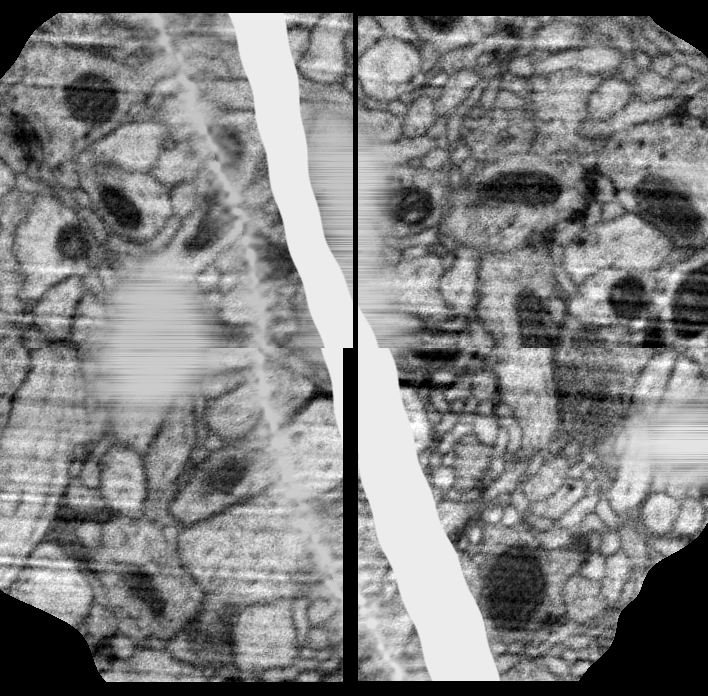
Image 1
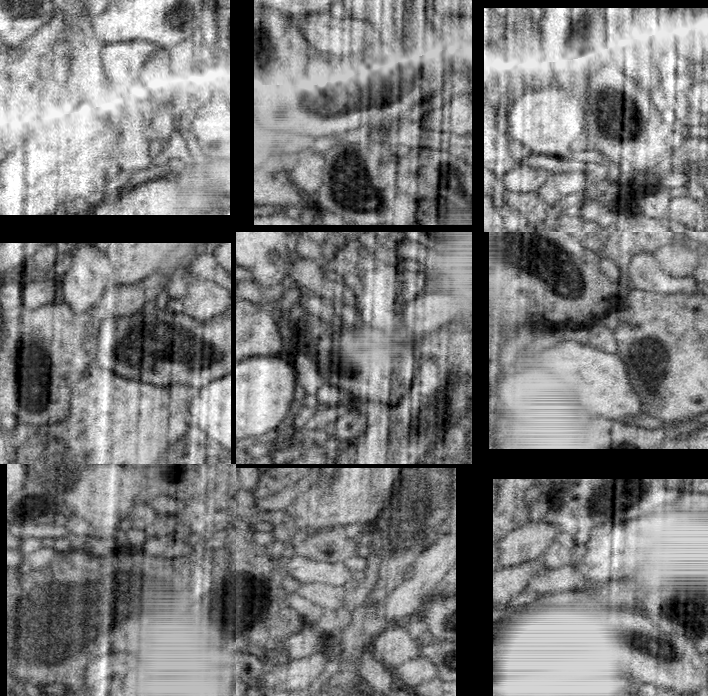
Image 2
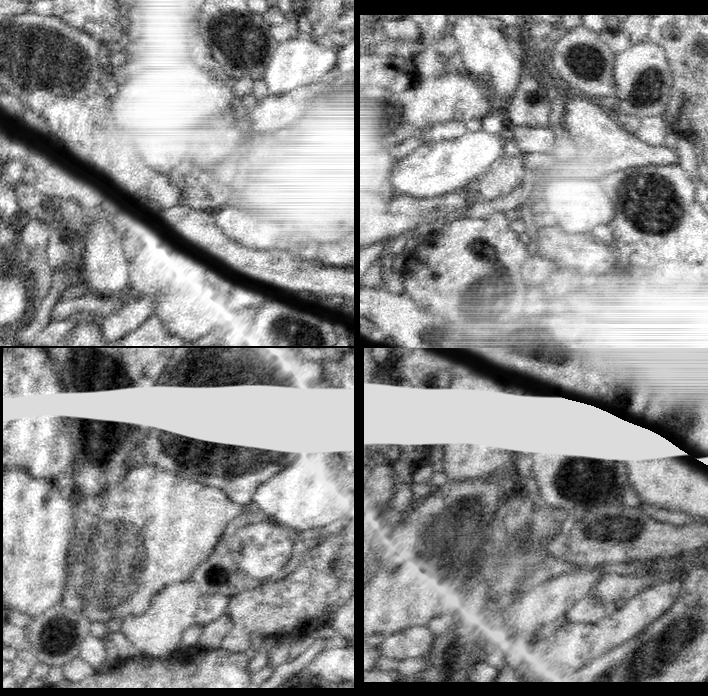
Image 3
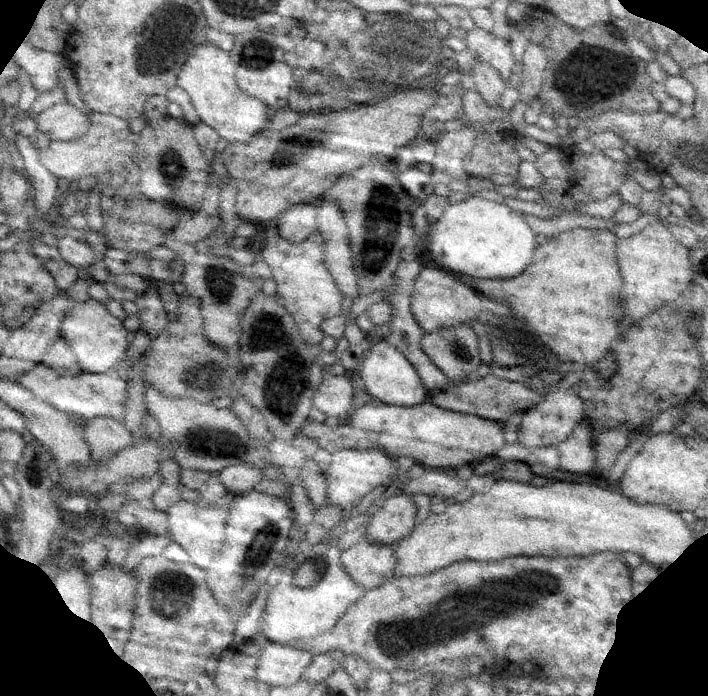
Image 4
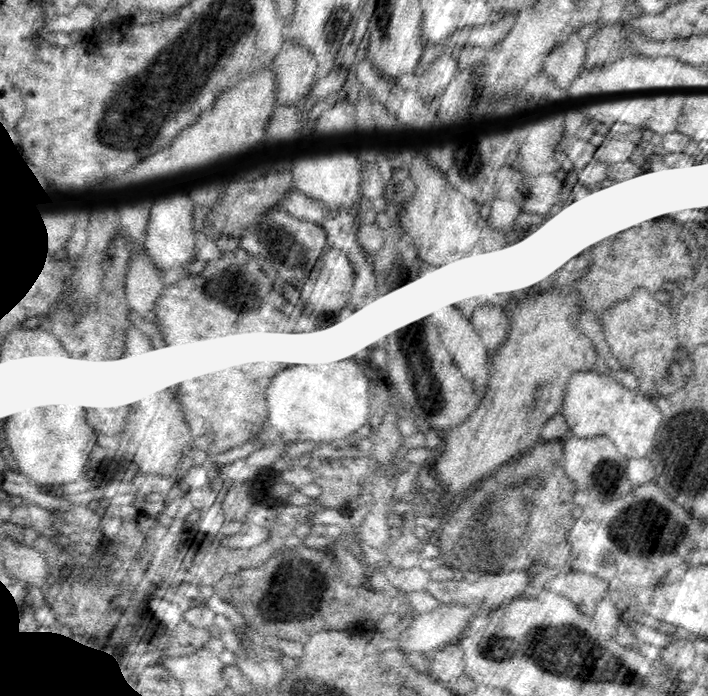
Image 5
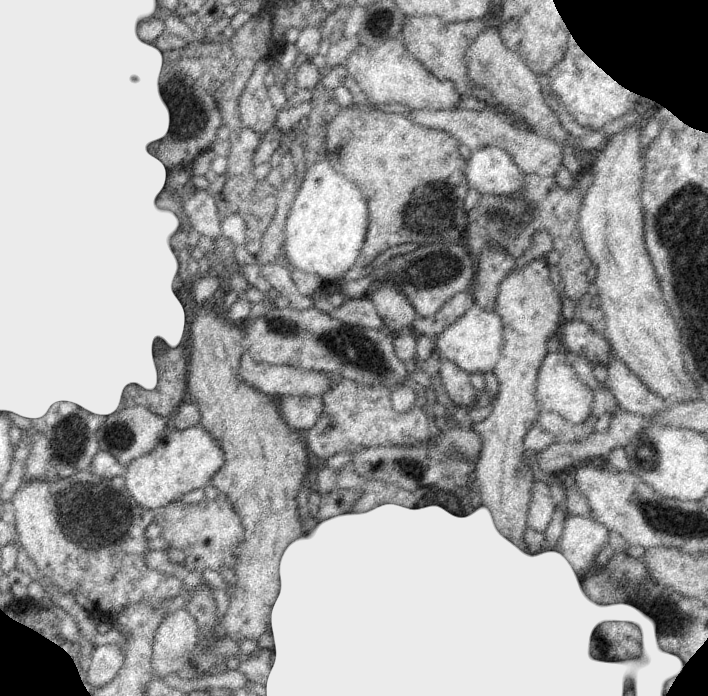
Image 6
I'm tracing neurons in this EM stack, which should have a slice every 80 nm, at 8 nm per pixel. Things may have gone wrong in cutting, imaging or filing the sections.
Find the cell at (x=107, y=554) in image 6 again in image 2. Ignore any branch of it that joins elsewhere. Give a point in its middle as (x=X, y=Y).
(x=681, y=351)

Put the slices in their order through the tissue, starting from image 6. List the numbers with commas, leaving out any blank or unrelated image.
6, 5, 4, 1, 2, 3

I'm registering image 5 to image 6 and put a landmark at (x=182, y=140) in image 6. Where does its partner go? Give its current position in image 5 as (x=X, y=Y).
(x=319, y=571)

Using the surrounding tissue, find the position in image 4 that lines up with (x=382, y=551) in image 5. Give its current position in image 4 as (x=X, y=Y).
(x=492, y=79)

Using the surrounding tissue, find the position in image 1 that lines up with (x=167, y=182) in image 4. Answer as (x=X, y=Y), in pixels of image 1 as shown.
(x=519, y=180)

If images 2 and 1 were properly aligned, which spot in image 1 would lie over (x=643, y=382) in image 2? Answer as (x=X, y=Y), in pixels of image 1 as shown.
(x=673, y=215)

